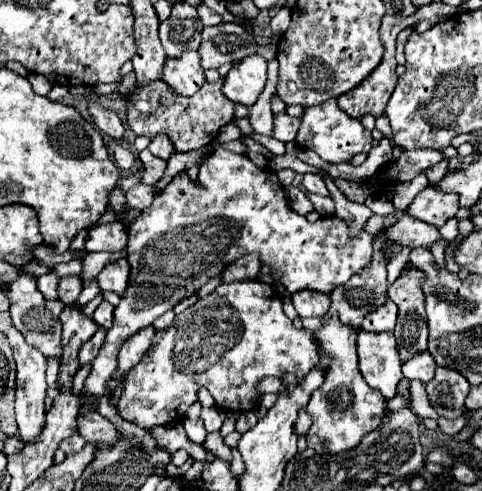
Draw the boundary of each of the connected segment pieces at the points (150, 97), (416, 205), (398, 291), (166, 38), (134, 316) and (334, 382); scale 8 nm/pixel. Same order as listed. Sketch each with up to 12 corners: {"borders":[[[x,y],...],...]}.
{"borders":[[[223,77],[171,97],[161,81],[127,99],[129,129],[201,149],[235,113]],[[425,187],[407,215],[443,227],[459,211],[459,197]],[[407,267],[387,293],[399,309],[401,363],[427,349],[423,273]],[[177,3],[159,27],[169,57],[197,51],[203,23],[195,7]],[[219,147],[131,223],[129,285],[85,381],[225,263],[331,293],[373,235],[309,223],[277,175]],[[303,319],[331,357],[311,393],[307,445],[341,453],[383,417],[357,367],[357,331]]]}

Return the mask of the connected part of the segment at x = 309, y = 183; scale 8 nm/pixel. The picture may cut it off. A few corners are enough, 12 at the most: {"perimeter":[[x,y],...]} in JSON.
{"perimeter":[[305,173],[303,185],[307,191],[329,197],[321,175]]}

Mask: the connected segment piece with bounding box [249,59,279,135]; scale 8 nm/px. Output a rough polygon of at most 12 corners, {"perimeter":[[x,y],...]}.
{"perimeter":[[277,59],[269,63],[269,79],[259,101],[249,109],[255,133],[271,135],[269,101],[277,85]]}

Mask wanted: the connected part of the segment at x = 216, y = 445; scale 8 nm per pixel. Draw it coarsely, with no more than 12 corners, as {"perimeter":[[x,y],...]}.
{"perimeter":[[209,433],[203,447],[217,459],[233,461],[219,433]]}

